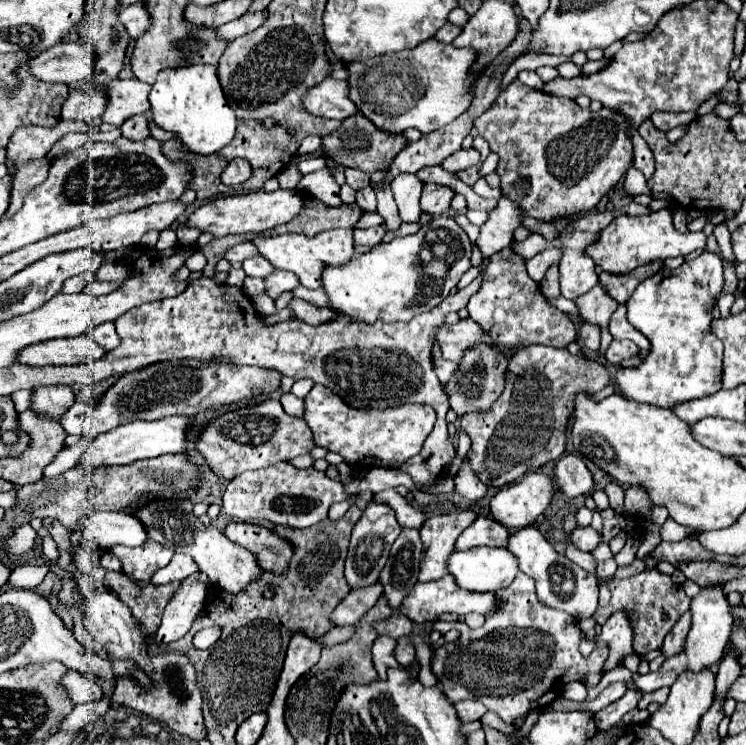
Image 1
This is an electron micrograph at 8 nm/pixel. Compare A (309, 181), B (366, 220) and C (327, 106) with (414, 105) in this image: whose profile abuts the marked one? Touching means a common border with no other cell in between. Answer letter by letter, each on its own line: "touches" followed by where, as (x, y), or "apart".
A: apart
B: apart
C: touches (351, 97)

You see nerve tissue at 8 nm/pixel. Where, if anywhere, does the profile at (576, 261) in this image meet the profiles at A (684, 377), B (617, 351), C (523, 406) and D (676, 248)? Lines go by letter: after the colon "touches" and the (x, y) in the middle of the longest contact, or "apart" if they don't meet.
A: apart
B: apart
C: apart
D: touches (586, 253)

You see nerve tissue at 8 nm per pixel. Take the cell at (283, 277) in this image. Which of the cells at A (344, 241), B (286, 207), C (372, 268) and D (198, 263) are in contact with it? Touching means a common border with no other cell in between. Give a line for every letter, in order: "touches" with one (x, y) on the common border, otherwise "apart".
A: touches (292, 273)
B: apart
C: apart
D: apart

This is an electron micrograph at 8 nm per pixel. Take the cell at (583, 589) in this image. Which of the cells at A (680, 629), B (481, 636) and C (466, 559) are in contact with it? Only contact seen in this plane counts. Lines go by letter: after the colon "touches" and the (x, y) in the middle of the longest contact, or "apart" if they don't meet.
A: apart
B: touches (542, 602)
C: touches (516, 557)

